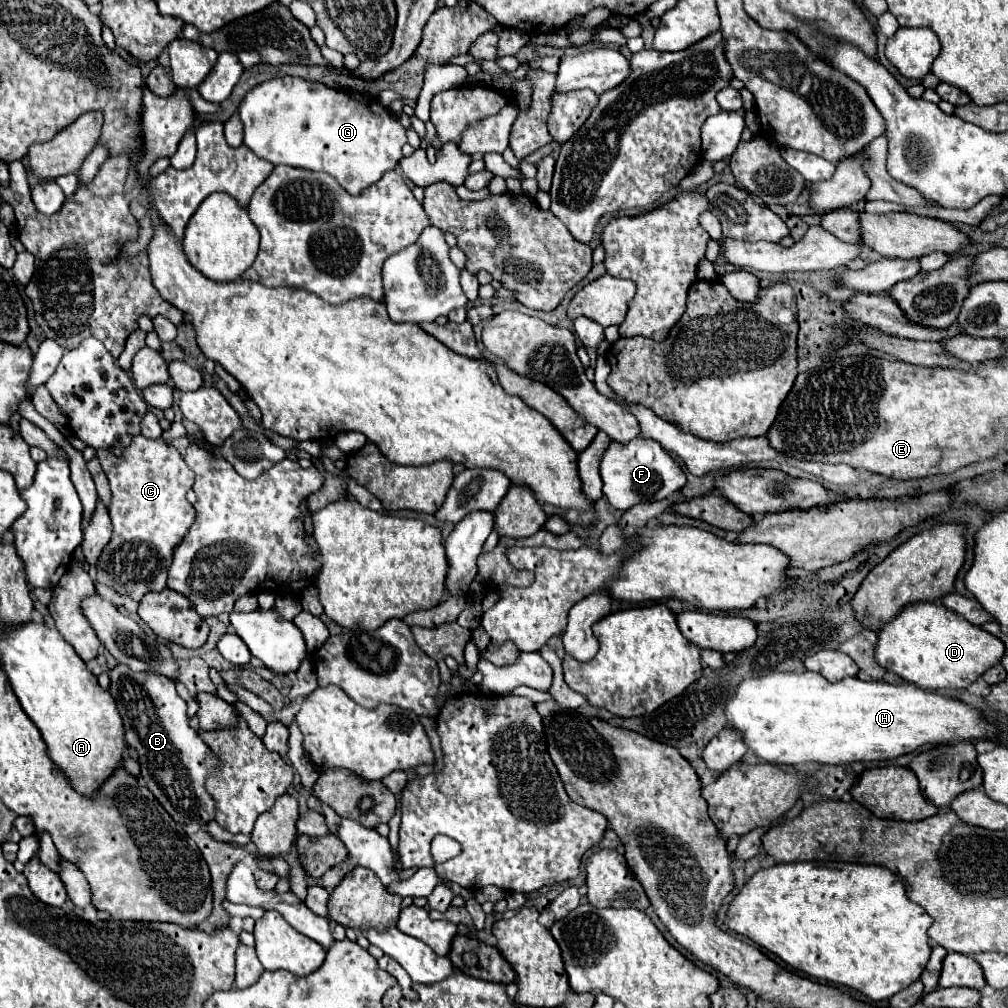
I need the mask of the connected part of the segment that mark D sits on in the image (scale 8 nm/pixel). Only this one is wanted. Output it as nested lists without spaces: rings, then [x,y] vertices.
[[[929,601],[907,605],[881,629],[875,647],[875,659],[881,667],[921,689],[967,689],[989,667],[999,663],[1003,653],[1005,645],[995,635]]]

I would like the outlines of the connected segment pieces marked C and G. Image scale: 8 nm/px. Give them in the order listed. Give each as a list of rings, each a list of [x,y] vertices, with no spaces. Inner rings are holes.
[[[135,435],[121,457],[109,451],[97,451],[97,457],[113,493],[109,501],[113,537],[99,555],[97,581],[119,595],[141,601],[145,593],[167,587],[173,549],[183,541],[195,519],[195,511],[185,499],[185,493],[193,487],[195,473],[163,437],[147,439]]]
[[[281,77],[257,85],[243,97],[237,111],[245,125],[243,143],[255,155],[271,161],[273,165],[291,165],[311,171],[325,171],[333,175],[353,195],[377,183],[377,179],[381,179],[385,171],[395,169],[395,165],[403,157],[401,147],[407,143],[405,129],[387,107],[379,105],[379,101],[377,107],[369,107],[369,99],[365,95],[361,95],[361,99],[349,99],[341,91],[325,87],[323,83],[305,81],[301,77]]]

